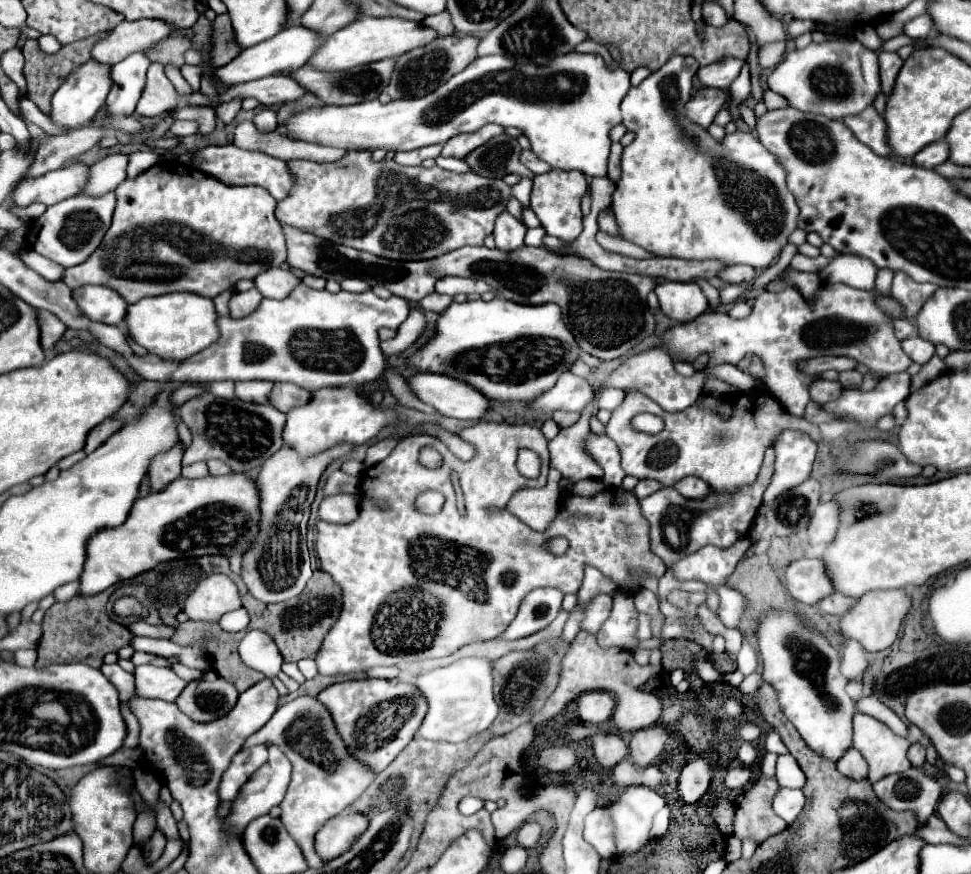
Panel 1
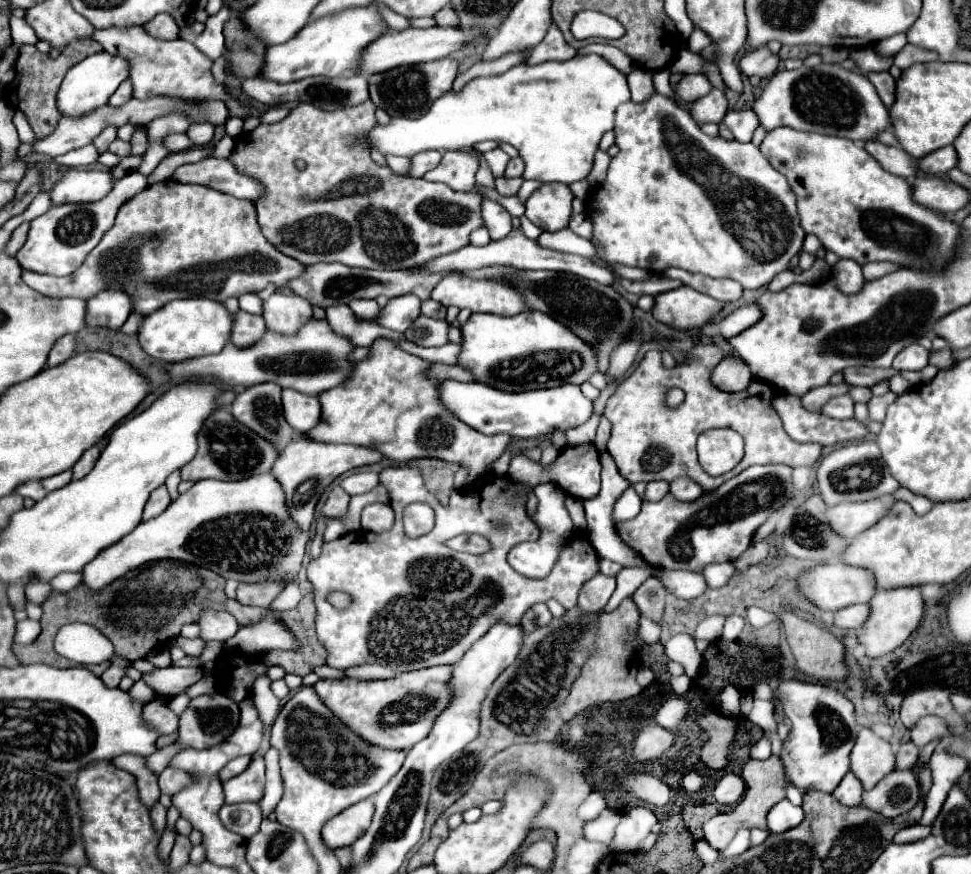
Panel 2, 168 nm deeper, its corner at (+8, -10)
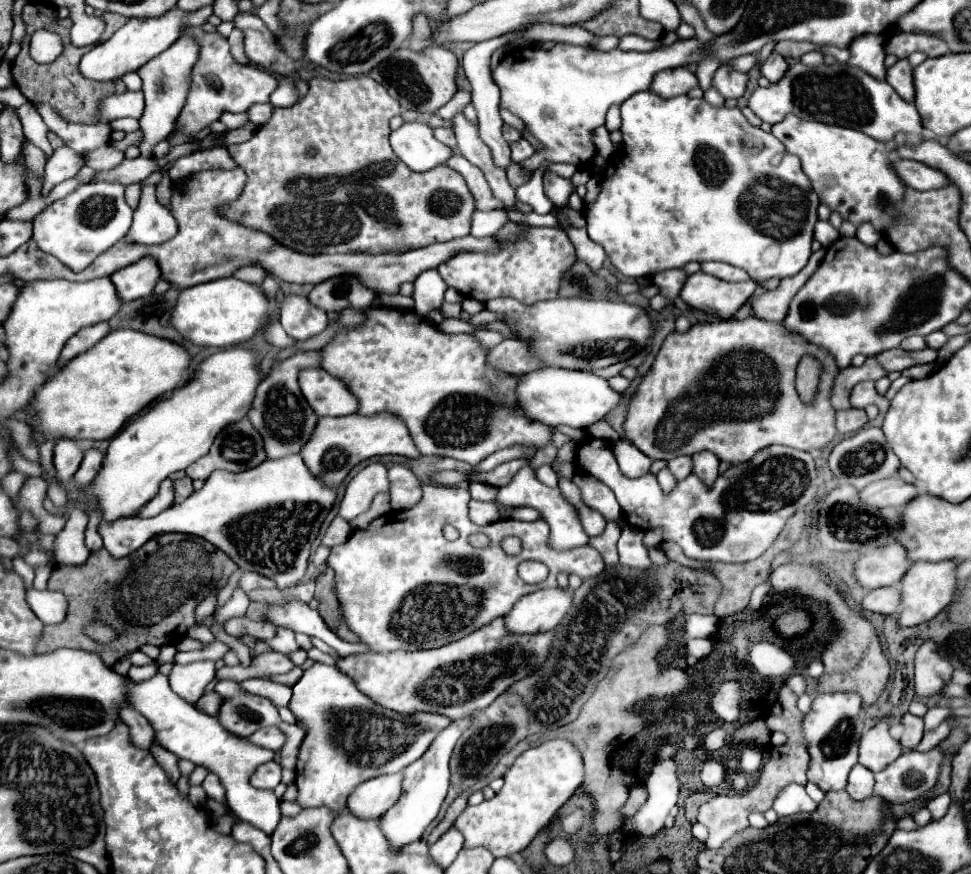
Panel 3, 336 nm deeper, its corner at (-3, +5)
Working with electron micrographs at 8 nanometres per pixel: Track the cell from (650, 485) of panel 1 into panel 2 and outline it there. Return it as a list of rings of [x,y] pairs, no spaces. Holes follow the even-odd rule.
[[[651,481],[647,485],[643,501],[657,501],[657,499],[663,499],[667,493],[669,493],[669,483],[665,483],[665,481]]]

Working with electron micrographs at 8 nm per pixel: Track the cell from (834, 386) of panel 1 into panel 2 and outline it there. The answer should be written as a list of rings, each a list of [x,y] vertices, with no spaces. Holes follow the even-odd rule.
[[[841,395],[841,397],[833,397],[825,407],[823,407],[823,415],[833,417],[833,419],[851,419],[853,417],[853,399],[849,395]]]

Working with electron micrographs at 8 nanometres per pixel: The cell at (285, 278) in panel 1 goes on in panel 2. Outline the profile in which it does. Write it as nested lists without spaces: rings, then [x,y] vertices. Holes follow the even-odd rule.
[[[277,291],[263,303],[263,319],[267,329],[281,335],[295,335],[311,317],[311,303],[293,293]]]

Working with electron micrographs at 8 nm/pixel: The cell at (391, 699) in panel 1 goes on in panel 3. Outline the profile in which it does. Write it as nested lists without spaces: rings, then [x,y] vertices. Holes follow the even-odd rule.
[[[498,618],[470,636],[436,650],[354,654],[340,658],[336,668],[350,676],[360,692],[382,708],[392,708],[406,716],[416,712],[436,712],[450,720],[460,720],[490,706],[510,684],[532,674],[546,660],[550,644],[552,632],[510,636],[504,630],[502,618]]]

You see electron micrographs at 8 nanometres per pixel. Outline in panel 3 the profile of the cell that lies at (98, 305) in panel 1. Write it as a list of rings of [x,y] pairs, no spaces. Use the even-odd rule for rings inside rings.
[[[150,256],[134,262],[126,268],[120,268],[118,272],[114,272],[110,276],[112,284],[116,286],[118,298],[122,302],[132,302],[132,300],[150,296],[158,278],[160,278],[158,264]]]

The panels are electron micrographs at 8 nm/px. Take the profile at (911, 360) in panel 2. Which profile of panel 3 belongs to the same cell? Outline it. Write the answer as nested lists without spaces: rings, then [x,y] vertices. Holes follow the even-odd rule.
[[[910,336],[910,338],[904,338],[900,346],[902,346],[904,350],[908,350],[908,352],[912,352],[912,350],[922,350],[922,348],[926,348],[926,340],[924,340],[924,336]]]

